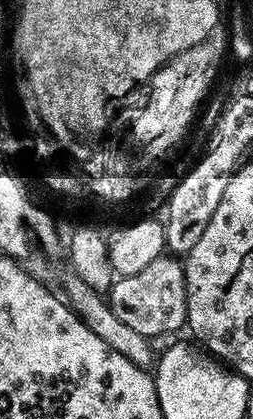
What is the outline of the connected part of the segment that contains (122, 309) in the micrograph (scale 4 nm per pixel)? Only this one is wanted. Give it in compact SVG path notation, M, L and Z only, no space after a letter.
M165 253L159 255L142 273L121 275L106 292L108 304L112 306L114 317L134 333L142 333L147 339L155 334L169 331L179 332L188 322L186 309L186 277L184 265L179 258Z

